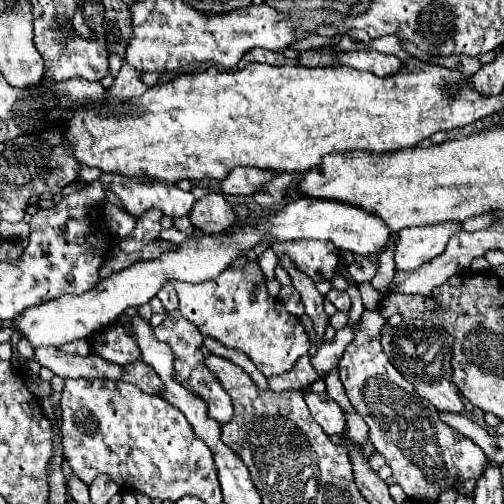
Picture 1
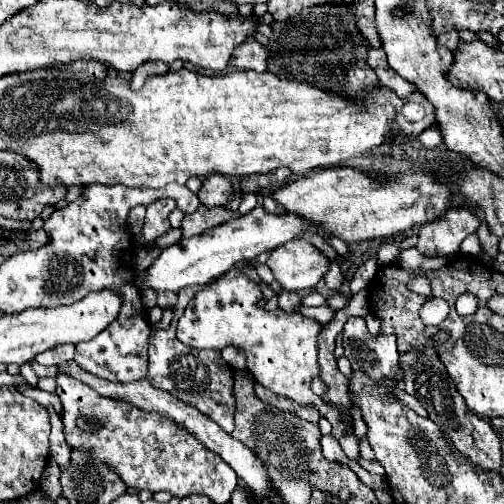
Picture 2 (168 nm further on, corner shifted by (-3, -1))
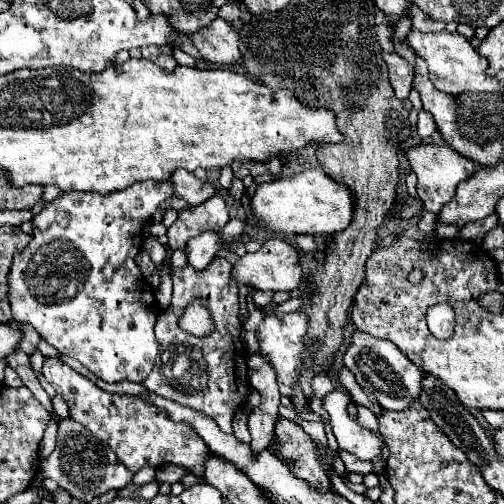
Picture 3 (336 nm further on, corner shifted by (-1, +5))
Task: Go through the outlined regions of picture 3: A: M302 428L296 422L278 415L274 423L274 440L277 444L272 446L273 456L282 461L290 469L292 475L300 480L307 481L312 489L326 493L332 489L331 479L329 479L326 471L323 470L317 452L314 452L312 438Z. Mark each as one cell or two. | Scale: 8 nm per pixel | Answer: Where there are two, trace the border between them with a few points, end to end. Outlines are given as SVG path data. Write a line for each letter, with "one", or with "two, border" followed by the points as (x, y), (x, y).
A: one

